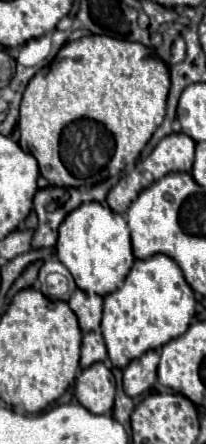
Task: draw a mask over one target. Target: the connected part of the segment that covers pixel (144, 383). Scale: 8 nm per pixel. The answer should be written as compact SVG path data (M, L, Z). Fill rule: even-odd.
M149 350L141 358L133 360L123 370L123 390L127 396L139 396L147 392L157 380L159 350Z

